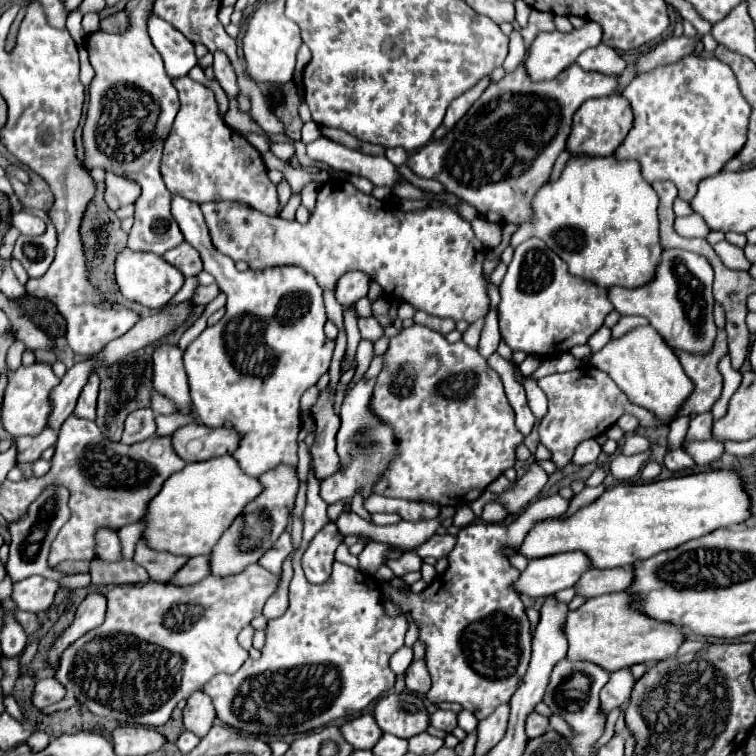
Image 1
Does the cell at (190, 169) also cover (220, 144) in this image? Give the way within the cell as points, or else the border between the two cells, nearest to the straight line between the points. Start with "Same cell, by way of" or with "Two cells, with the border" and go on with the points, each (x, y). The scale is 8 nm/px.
Same cell, by way of (208, 160)

